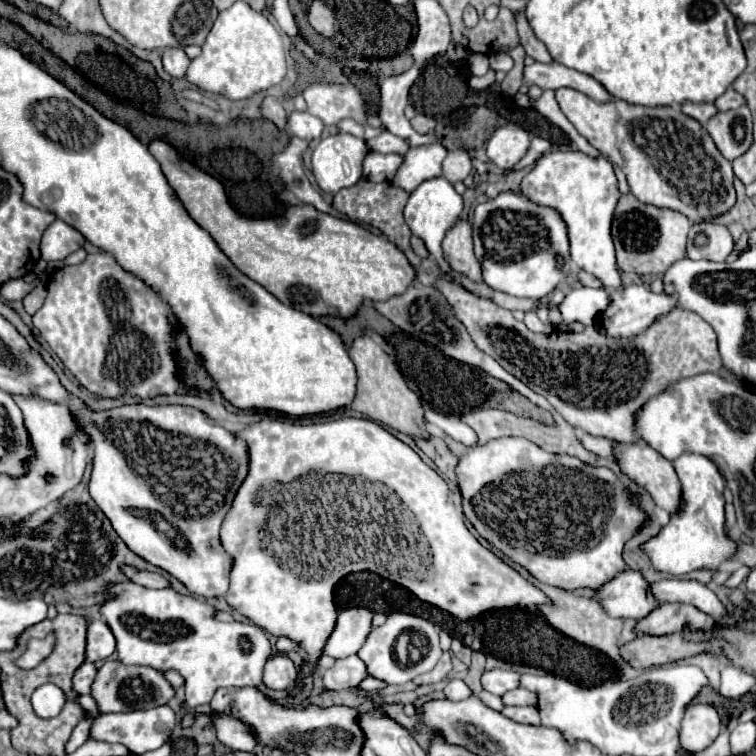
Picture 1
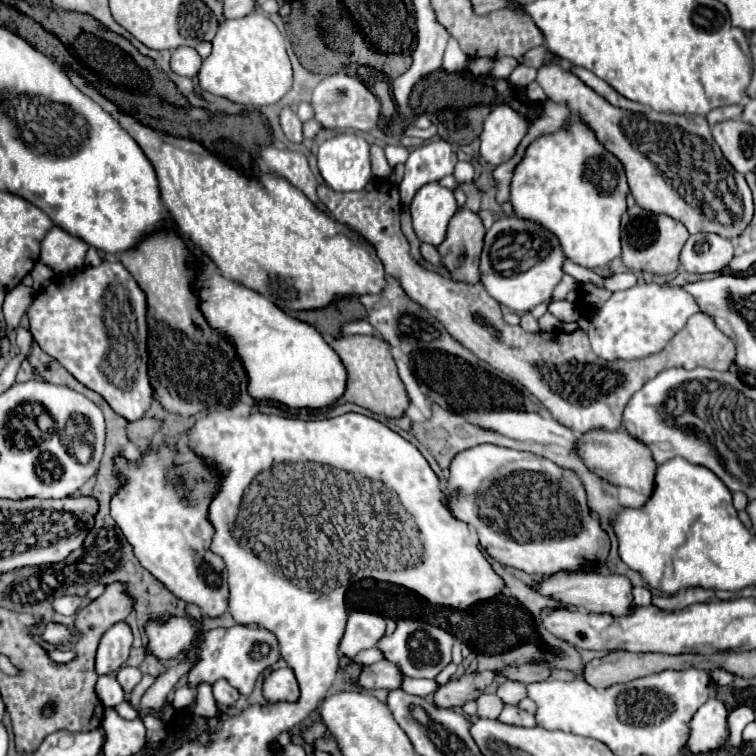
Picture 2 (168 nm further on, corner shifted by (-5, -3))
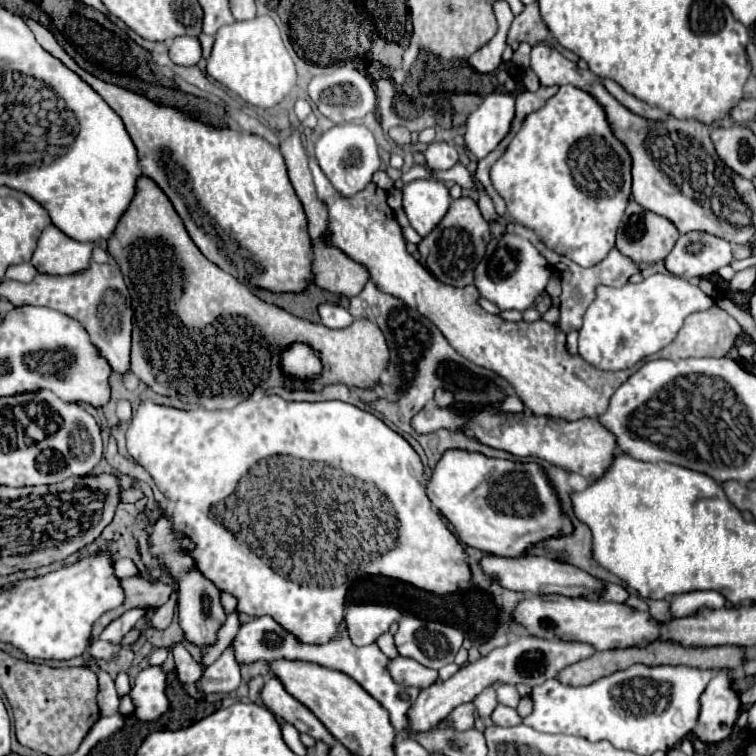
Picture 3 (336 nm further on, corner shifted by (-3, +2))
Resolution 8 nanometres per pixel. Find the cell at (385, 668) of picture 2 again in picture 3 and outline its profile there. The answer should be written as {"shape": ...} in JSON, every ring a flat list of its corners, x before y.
{"shape":[[406,657,390,659,386,669,390,671,390,677,396,683,412,685,412,687,418,687,418,689,430,687,438,679,438,671,428,669,428,667,420,665,420,663,416,663,414,659,406,659]]}

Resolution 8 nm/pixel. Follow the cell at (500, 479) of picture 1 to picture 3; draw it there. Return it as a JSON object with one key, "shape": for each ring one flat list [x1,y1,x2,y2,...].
{"shape":[[446,451,438,461,430,481,428,481,428,497,440,509,440,513,456,527,462,543,476,547,490,555,502,557,522,557,530,547,550,537,572,535,574,525,572,519,562,513,562,503,550,485,550,479,542,471,542,467,534,461,520,463,510,459,494,459,476,451]]}

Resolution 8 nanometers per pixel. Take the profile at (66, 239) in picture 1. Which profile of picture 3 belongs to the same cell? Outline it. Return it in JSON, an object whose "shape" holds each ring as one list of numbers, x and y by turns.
{"shape":[[48,225,32,257,32,265,38,273,46,275,70,275,88,267,92,255,92,243,82,243,64,235,58,227]]}

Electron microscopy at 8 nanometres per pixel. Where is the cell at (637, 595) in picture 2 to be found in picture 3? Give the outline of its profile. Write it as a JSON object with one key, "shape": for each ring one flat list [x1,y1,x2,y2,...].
{"shape":[[606,583,606,589,602,593,604,601,616,601,616,603,624,603,628,599,628,591,622,585,614,585,614,583]]}

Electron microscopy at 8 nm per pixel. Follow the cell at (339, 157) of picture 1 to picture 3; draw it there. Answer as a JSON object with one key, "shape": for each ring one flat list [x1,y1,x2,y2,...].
{"shape":[[334,125,322,137,316,141,316,159,324,175,330,179,330,183,346,197,362,191,370,181,374,171,380,169,380,157,378,157,378,145,374,141,374,135,364,125]]}

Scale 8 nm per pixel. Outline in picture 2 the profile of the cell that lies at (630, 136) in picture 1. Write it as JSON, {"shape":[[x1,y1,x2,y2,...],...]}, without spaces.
{"shape":[[558,64,540,66,536,82,550,100,564,100,574,118,584,120,624,164,630,192,640,208,682,222,690,234,714,232,724,238,736,238,746,230,754,216,752,190,744,176,724,160,704,116,660,114,654,110,634,114,616,108]]}

